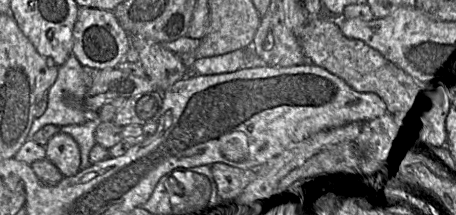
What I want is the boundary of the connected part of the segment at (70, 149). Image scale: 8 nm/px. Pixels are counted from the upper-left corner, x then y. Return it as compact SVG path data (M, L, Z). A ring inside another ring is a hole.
M59 132L45 145L46 159L52 162L64 177L76 175L82 169L80 149L74 138Z

